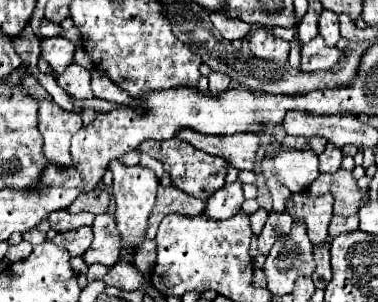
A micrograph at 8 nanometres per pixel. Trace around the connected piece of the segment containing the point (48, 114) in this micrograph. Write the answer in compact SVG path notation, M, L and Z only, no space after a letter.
M53 100L39 102L39 132L45 138L43 152L49 162L71 162L69 140L81 126L83 122L79 114L63 110Z

